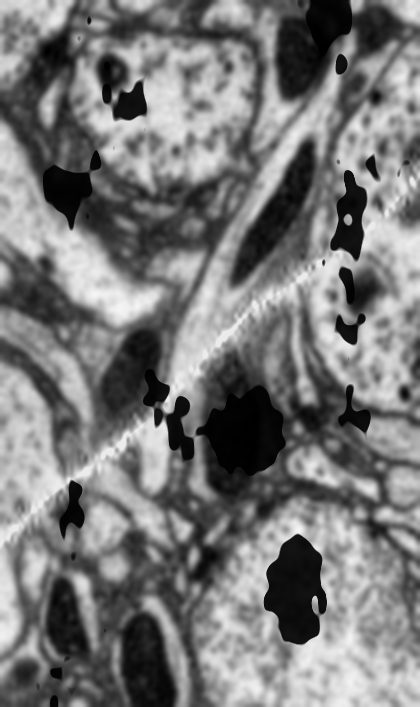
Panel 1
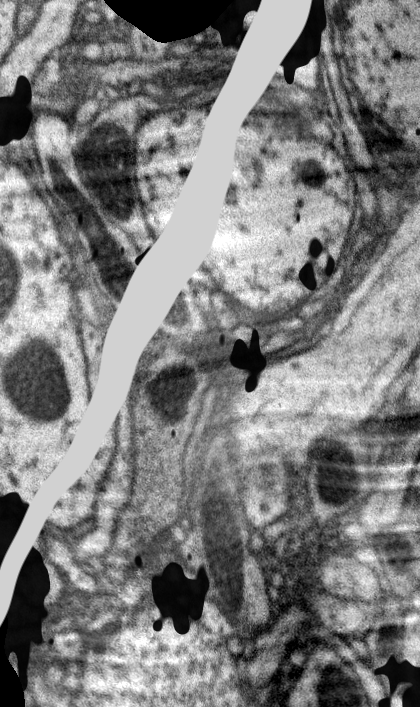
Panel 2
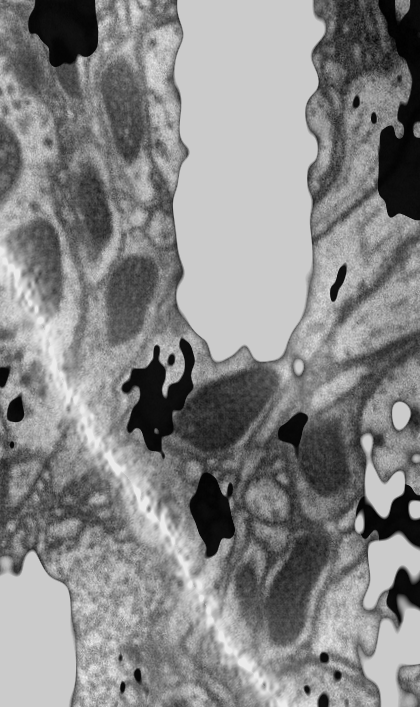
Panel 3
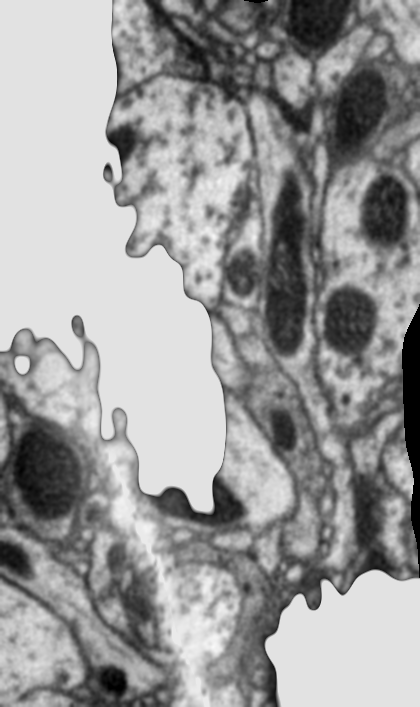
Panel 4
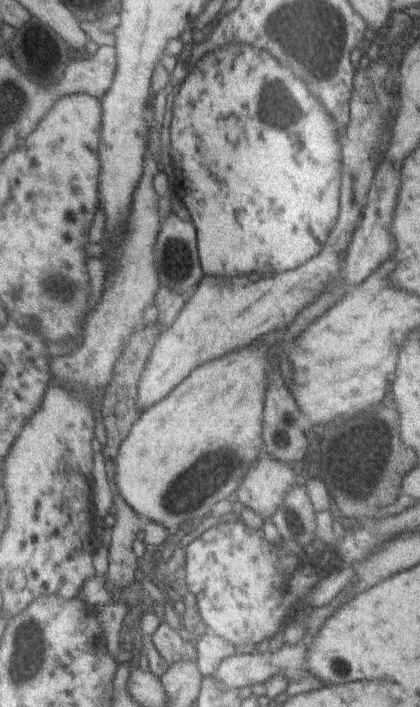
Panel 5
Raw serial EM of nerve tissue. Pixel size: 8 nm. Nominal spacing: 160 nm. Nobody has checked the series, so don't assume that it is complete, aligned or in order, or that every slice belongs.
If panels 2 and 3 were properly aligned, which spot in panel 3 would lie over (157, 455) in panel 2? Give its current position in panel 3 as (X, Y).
(113, 353)

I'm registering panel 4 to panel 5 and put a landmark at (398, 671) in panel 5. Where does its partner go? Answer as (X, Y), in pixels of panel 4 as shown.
(21, 676)

